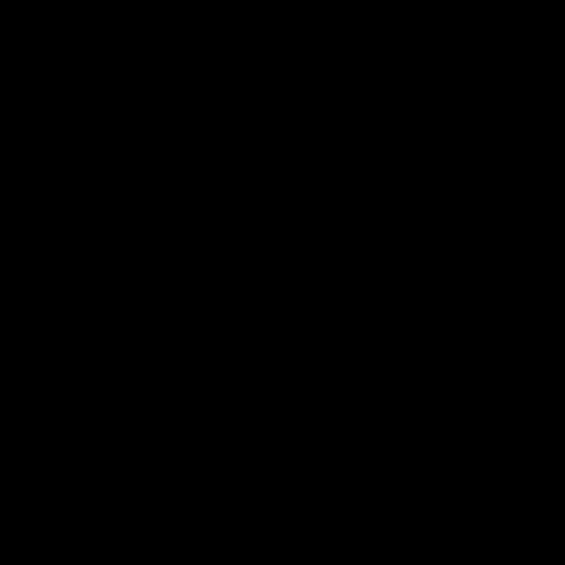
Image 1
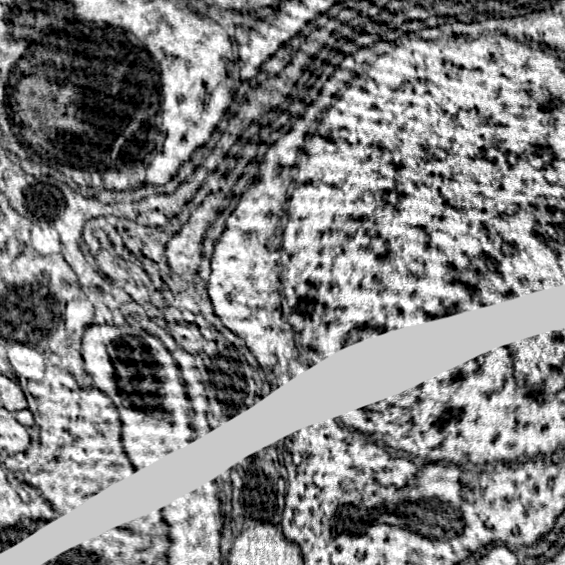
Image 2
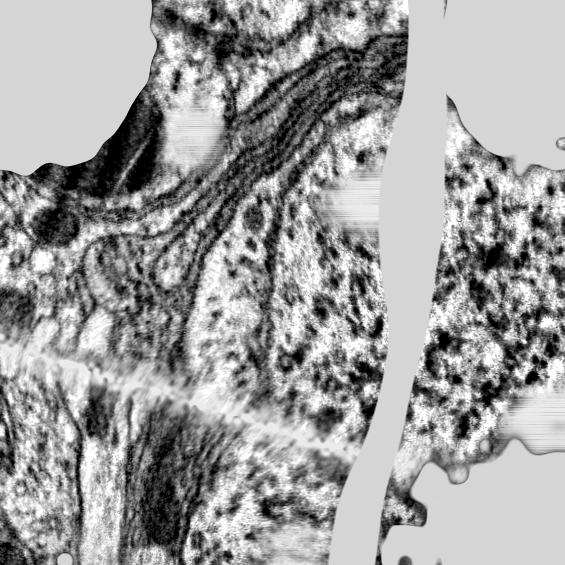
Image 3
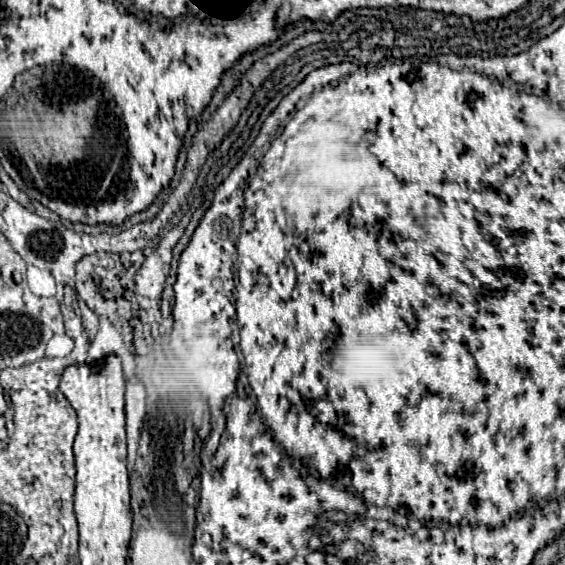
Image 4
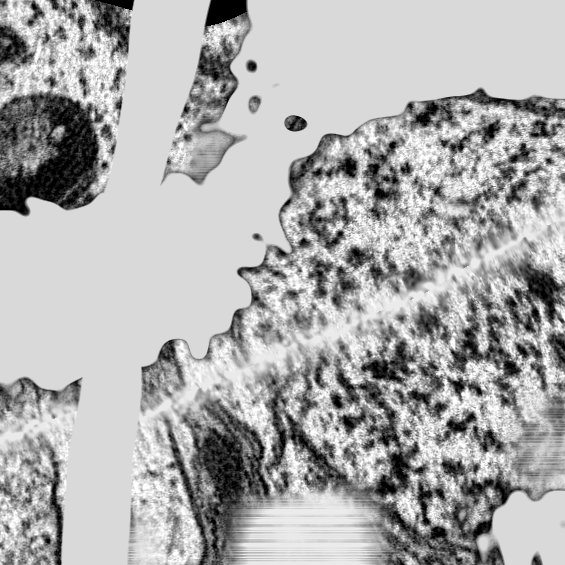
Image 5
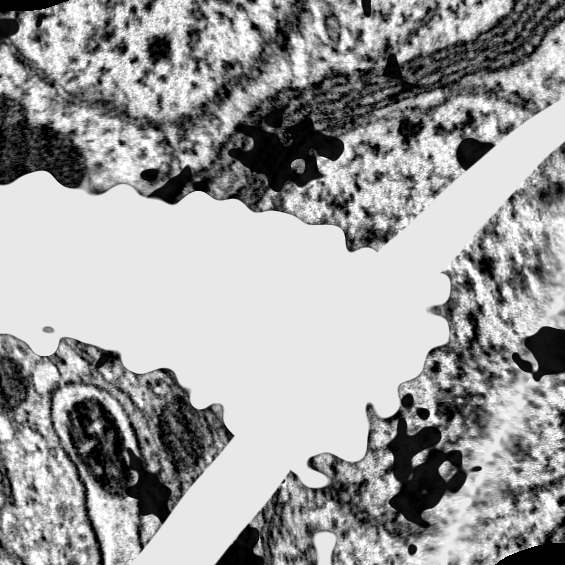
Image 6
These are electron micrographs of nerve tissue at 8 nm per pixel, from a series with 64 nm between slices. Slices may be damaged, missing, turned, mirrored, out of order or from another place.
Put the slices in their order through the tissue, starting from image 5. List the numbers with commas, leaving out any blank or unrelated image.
5, 4, 3, 2, 6

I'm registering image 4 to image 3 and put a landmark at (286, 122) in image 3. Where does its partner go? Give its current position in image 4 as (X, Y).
(251, 114)

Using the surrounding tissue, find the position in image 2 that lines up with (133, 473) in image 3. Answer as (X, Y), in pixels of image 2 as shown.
(201, 427)

